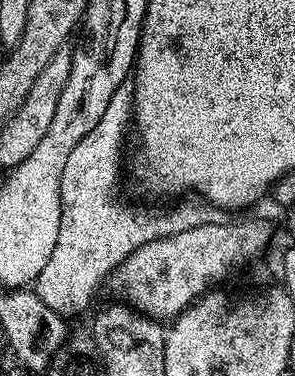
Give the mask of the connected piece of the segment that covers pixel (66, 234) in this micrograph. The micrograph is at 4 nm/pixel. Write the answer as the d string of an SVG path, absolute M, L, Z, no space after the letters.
M124 83L114 90L114 98L106 105L102 118L98 118L94 130L74 146L70 158L66 158L66 166L62 170L60 183L60 225L58 226L58 242L54 242L54 250L50 250L50 259L42 266L42 274L34 281L34 291L46 306L60 310L63 304L69 304L74 311L80 312L84 304L88 304L96 296L100 283L107 281L115 268L138 246L146 246L146 242L154 242L163 236L173 236L176 232L195 228L198 220L192 216L155 216L148 208L140 204L127 204L120 193L120 159L124 156L124 135L129 135L132 119L132 85Z

